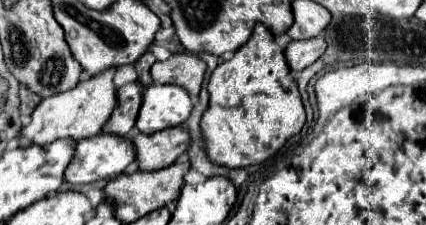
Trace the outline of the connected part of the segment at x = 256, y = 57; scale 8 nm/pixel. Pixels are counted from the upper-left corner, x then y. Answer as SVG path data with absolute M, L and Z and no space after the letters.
M256 25L246 45L242 45L230 61L214 69L208 81L208 93L210 103L202 115L200 129L208 159L222 167L242 169L264 163L290 137L300 133L306 123L302 99L284 51L264 25Z

